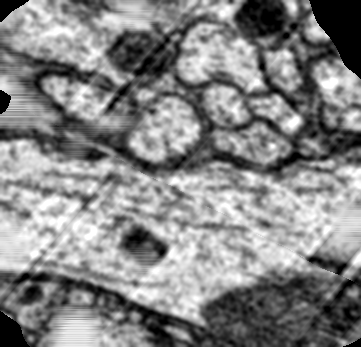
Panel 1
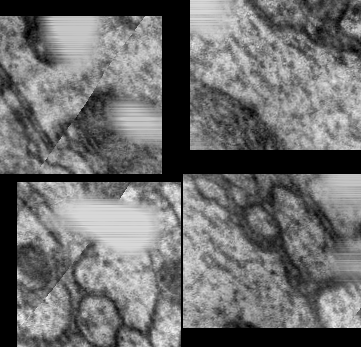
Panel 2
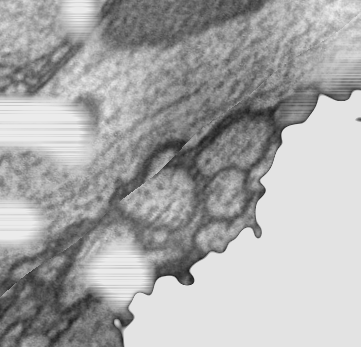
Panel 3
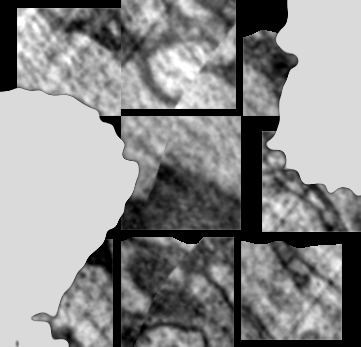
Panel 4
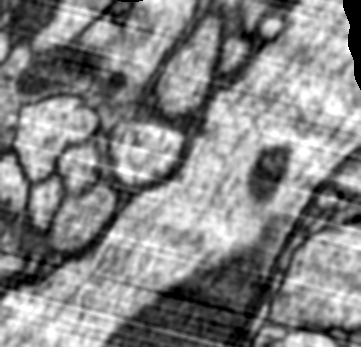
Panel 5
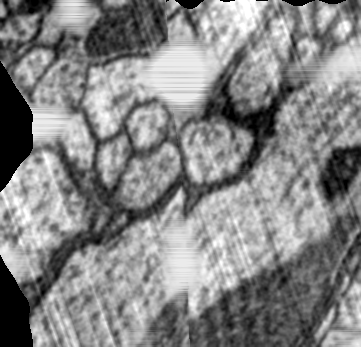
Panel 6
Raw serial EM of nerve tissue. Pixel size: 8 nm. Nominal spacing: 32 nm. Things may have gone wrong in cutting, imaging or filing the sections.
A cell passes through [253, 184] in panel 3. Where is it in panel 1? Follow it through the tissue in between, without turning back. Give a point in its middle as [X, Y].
[274, 107]

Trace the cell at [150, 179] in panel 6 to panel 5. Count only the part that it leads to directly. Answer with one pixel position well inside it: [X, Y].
[80, 218]

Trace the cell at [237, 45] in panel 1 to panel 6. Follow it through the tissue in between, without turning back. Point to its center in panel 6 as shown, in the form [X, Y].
[111, 90]

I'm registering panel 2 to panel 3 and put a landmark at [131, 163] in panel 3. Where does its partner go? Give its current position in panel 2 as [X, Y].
[300, 312]

